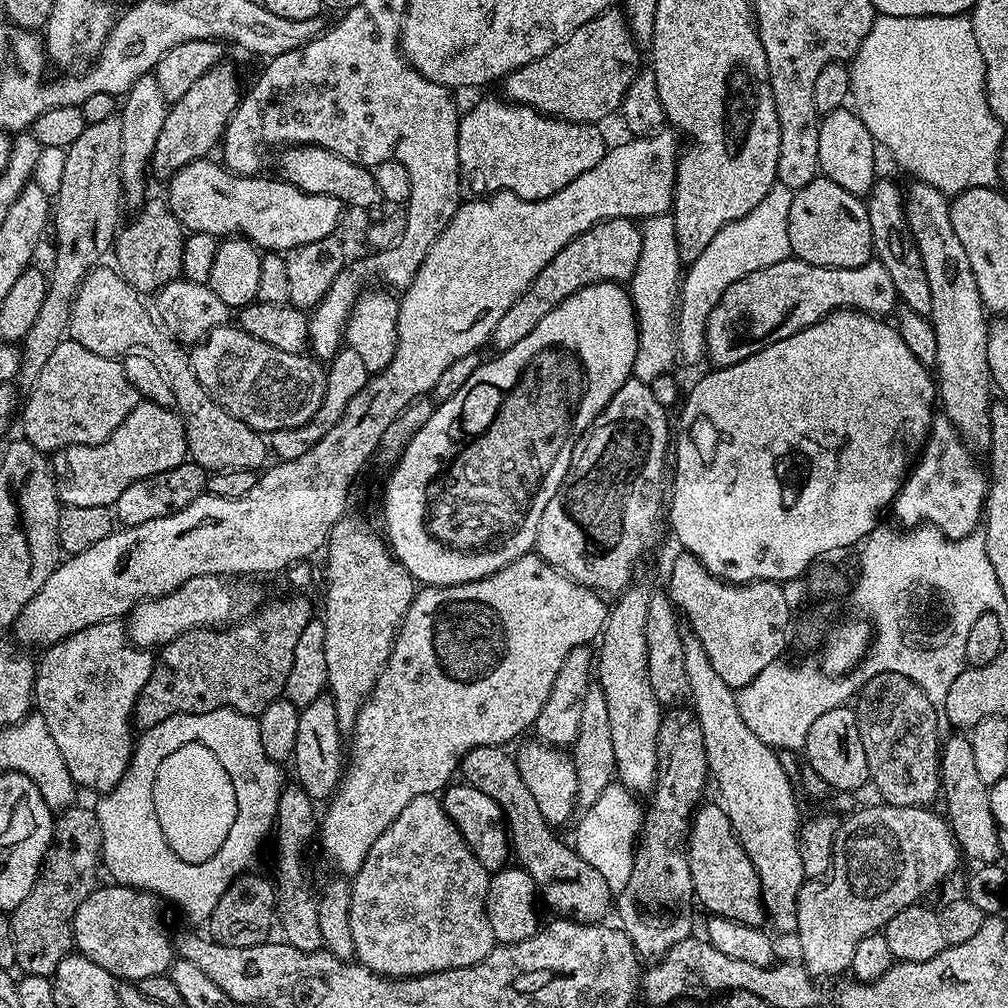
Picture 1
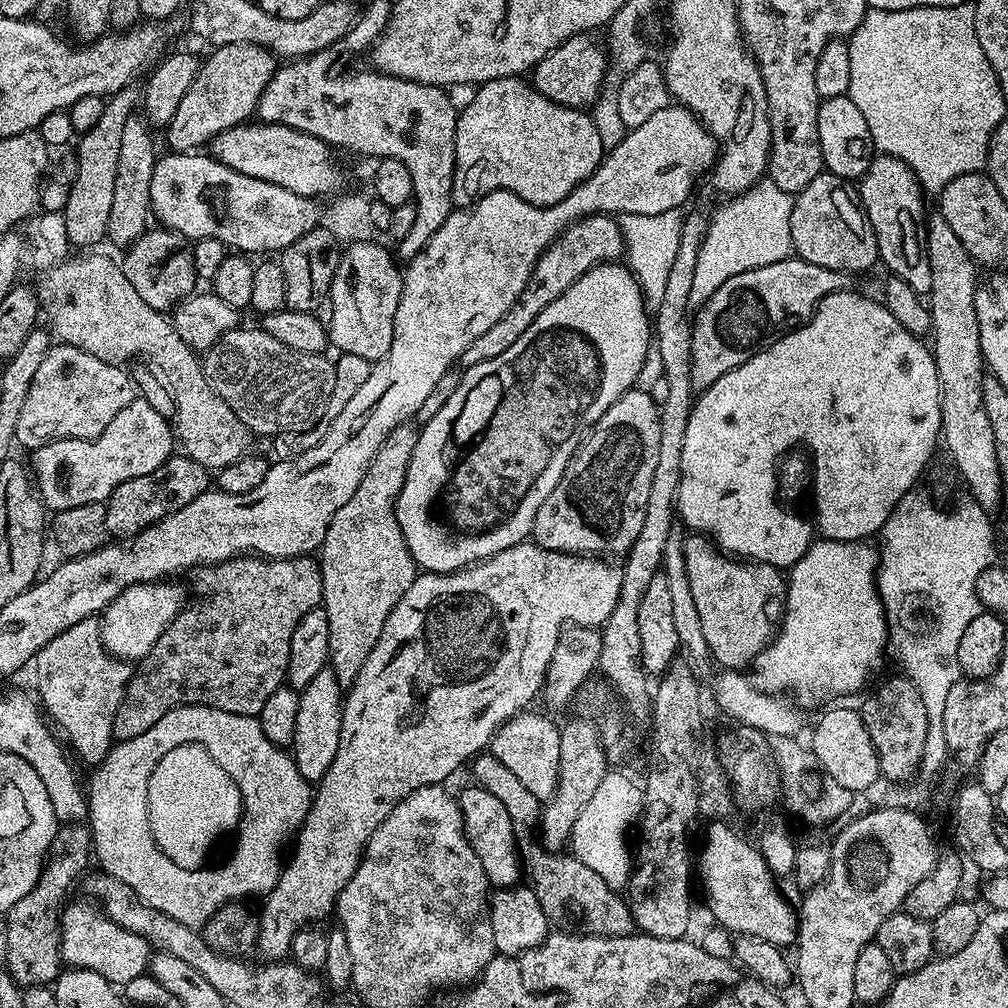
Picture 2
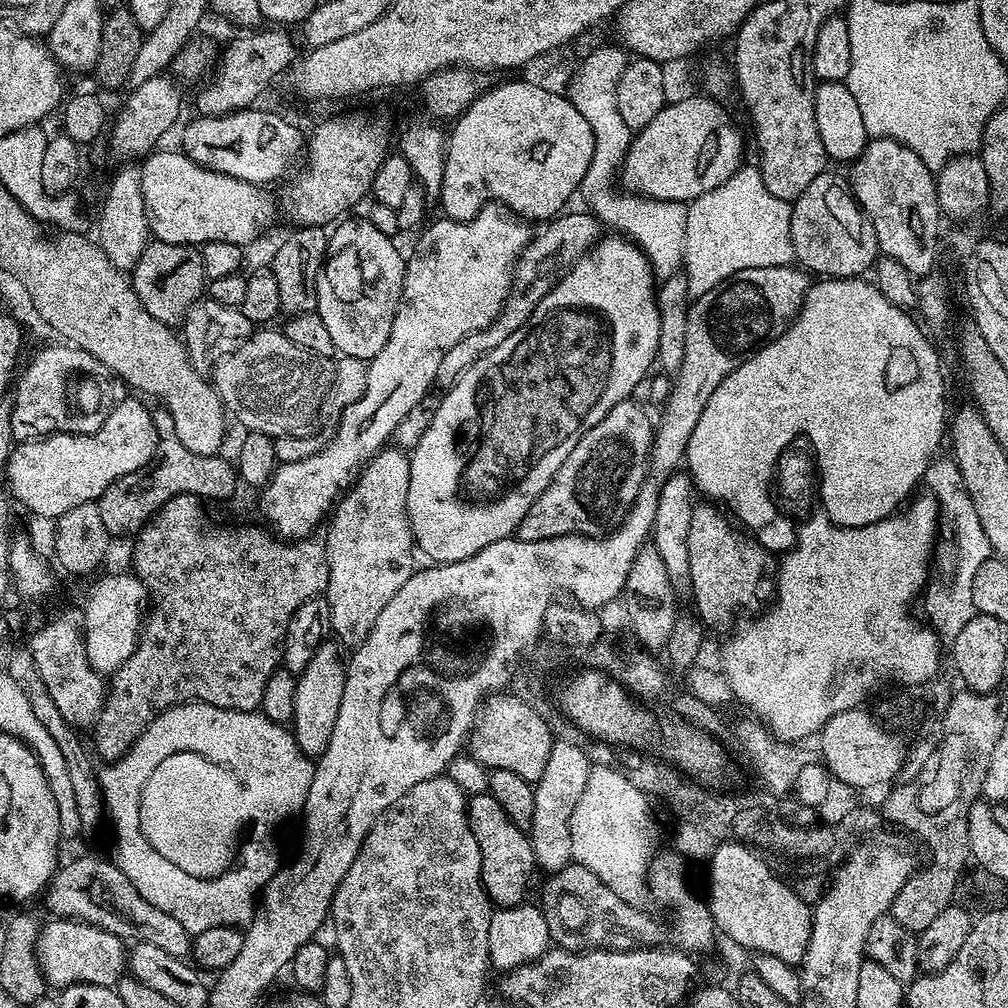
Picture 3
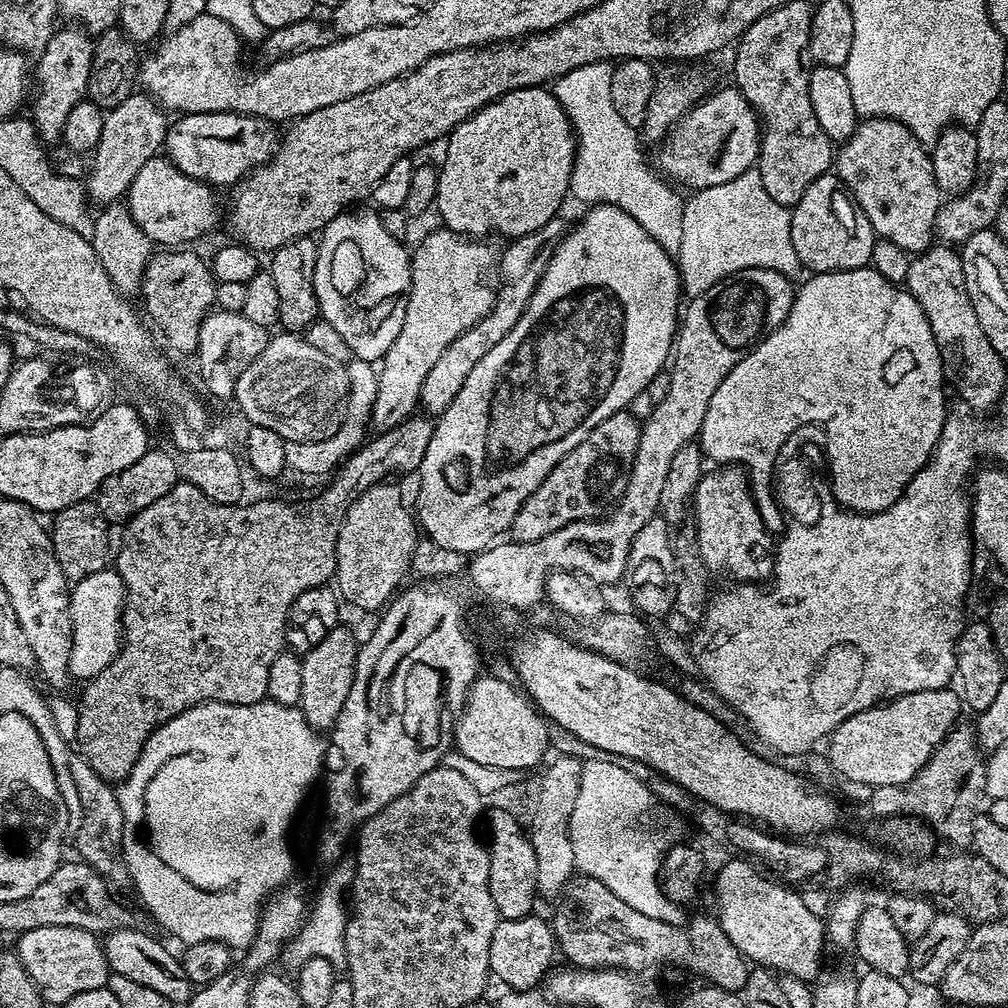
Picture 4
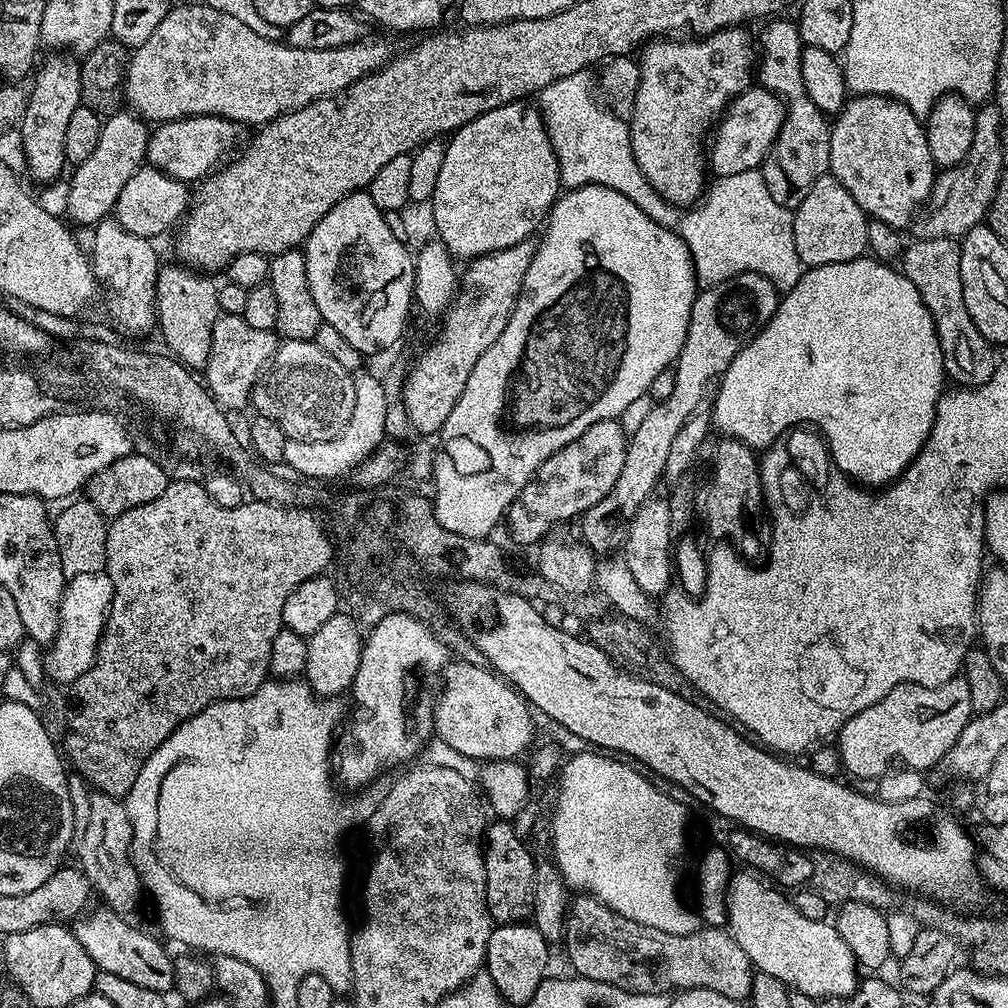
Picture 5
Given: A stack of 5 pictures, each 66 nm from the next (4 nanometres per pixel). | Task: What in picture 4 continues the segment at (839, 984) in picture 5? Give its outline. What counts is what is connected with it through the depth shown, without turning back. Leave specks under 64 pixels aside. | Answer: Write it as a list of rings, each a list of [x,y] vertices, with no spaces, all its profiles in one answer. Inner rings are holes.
[[[725,859],[719,865],[720,873],[716,876],[716,896],[720,899],[718,919],[722,930],[728,935],[730,942],[734,942],[734,946],[744,955],[744,959],[753,965],[770,968],[777,974],[793,976],[807,982],[815,981],[821,975],[820,963],[824,960],[824,948],[826,949],[825,921],[821,917],[819,920],[808,909],[807,902],[796,893],[798,891],[767,875],[759,876],[751,868],[752,864],[747,859],[738,859],[740,860]]]

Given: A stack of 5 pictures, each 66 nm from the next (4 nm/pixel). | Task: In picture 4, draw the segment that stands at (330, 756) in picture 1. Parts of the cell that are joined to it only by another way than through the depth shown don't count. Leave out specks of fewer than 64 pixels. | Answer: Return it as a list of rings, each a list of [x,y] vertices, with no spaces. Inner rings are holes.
[[[337,626],[332,632],[314,646],[314,650],[303,653],[302,666],[302,698],[299,702],[300,713],[306,718],[311,728],[317,730],[331,729],[333,722],[342,714],[342,706],[350,694],[350,686],[354,686],[354,666],[358,640],[355,640],[344,626]]]

